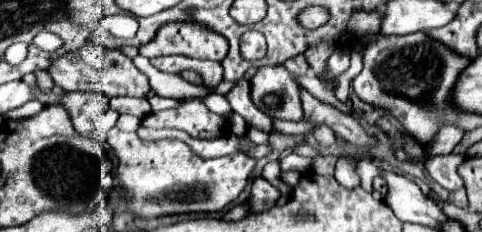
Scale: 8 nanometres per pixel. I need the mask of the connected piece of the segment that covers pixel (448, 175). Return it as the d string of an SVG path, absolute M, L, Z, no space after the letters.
M447 154L447 156L429 156L425 160L425 168L435 182L439 182L447 190L457 190L463 186L463 178L457 168L463 162L463 156Z

